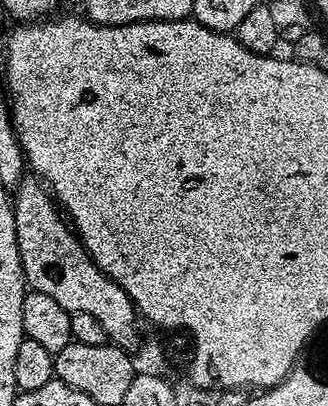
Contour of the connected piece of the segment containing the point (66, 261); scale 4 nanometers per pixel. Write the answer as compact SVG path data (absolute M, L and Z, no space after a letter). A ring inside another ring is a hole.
M67 231L60 237L60 246L44 245L41 249L23 250L20 262L24 268L24 280L27 288L33 293L50 295L58 307L67 313L85 313L94 315L102 327L106 327L106 335L111 344L117 345L128 353L135 355L142 346L138 322L138 310L133 305L130 295L117 281L111 281L89 257L87 249L75 232Z

